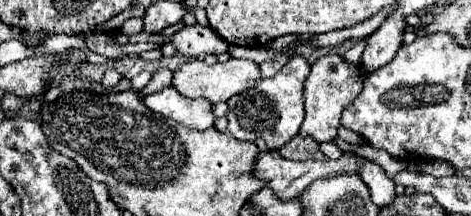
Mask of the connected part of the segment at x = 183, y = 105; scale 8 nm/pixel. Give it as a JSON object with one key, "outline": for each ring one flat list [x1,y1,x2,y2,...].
{"outline":[[166,87,154,95,144,97,142,101,150,111,160,113,168,119,176,119,178,123,184,123,198,131,214,125,212,105,206,99,188,99,180,95,174,87]]}

